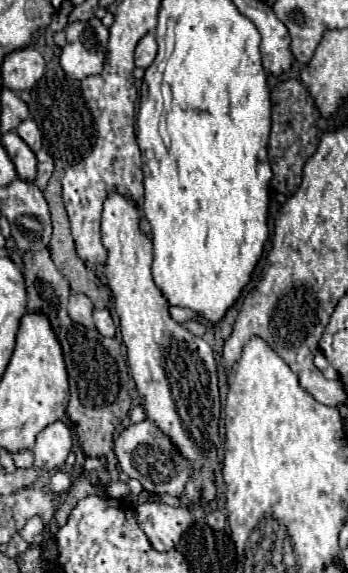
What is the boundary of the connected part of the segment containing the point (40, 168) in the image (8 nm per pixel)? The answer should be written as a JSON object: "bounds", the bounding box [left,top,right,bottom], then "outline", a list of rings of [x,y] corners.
{"bounds":[33,150,53,190],"outline":[[[45,150],[37,152],[37,176],[35,176],[33,184],[39,190],[43,190],[47,186],[49,178],[51,178],[51,174],[53,174],[53,160],[51,160],[51,156]]]}

